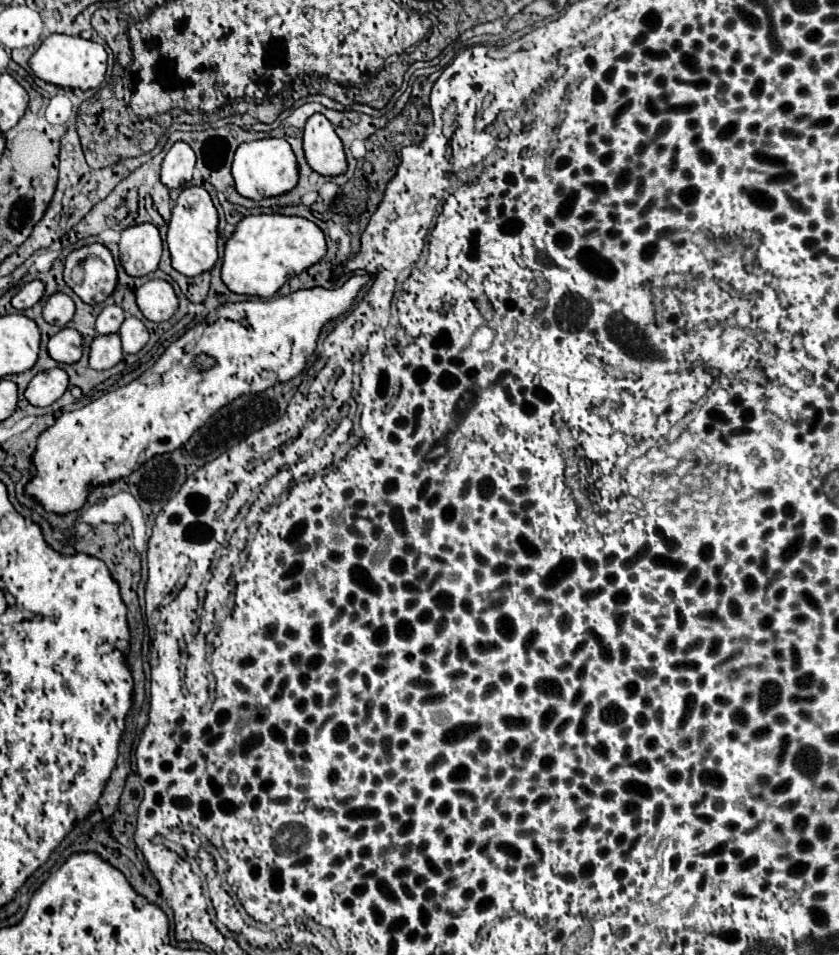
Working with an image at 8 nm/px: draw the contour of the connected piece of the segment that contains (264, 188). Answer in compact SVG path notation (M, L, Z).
M264 138L238 146L232 164L232 176L236 180L236 190L244 198L264 200L286 194L298 184L298 164L290 144L284 138Z

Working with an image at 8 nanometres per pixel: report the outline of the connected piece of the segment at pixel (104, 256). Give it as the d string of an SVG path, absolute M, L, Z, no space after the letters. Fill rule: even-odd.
M98 242L76 248L66 260L64 280L86 304L104 302L118 282L112 252Z

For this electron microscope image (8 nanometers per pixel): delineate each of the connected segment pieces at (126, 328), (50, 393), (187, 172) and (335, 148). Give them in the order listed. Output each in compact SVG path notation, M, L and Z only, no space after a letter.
M128 316L120 328L120 338L122 338L122 348L126 354L136 354L142 350L148 342L148 328L144 326L142 320Z
M52 368L36 374L26 388L26 398L34 406L54 404L68 388L68 376L62 368Z
M176 142L162 162L162 184L166 188L184 188L192 180L196 154L186 142Z
M314 114L306 122L304 152L310 168L322 176L338 176L348 168L342 140L334 132L332 122L322 114Z

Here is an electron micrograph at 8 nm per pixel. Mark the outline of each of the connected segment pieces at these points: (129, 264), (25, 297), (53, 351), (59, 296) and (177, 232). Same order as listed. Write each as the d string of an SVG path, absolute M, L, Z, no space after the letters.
M154 224L130 226L120 238L120 262L130 276L154 272L162 256L162 238Z
M32 280L28 282L14 298L12 298L12 306L16 310L26 310L26 308L32 308L42 296L44 296L44 282L40 280Z
M68 326L62 328L58 334L54 334L50 338L48 352L60 364L76 364L84 352L82 334L74 328L68 328Z
M56 292L48 298L48 302L44 304L44 320L48 324L56 324L56 326L66 326L72 318L74 318L74 302L68 294L62 294L62 292Z
M186 188L178 196L168 224L168 250L172 256L172 266L184 276L208 272L218 262L218 212L204 188Z

